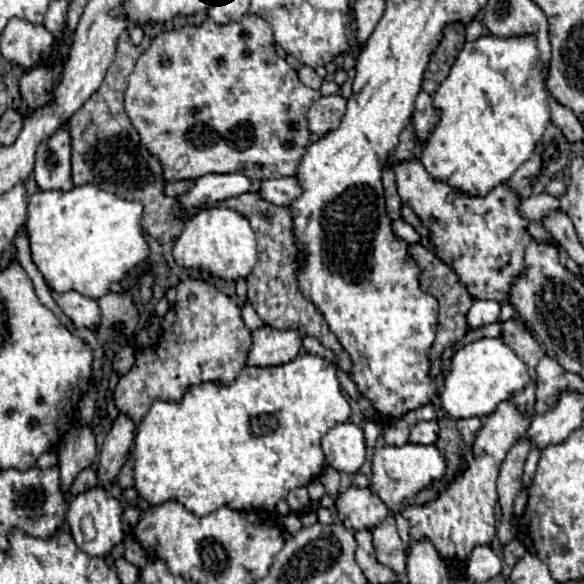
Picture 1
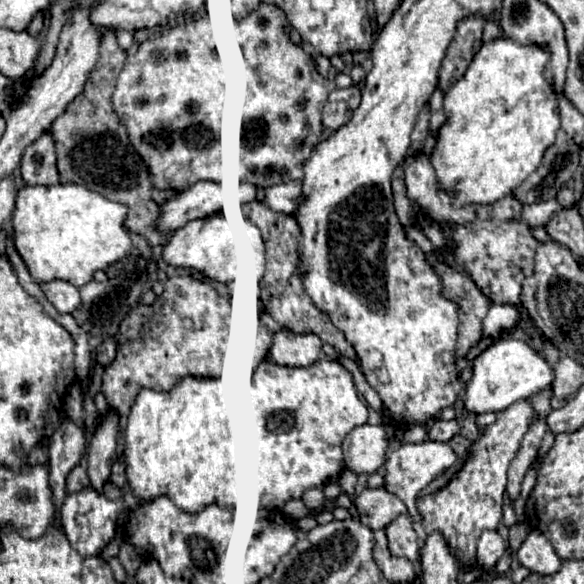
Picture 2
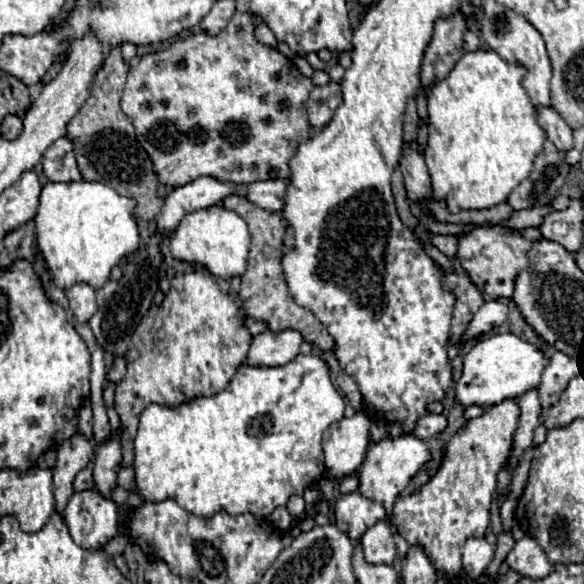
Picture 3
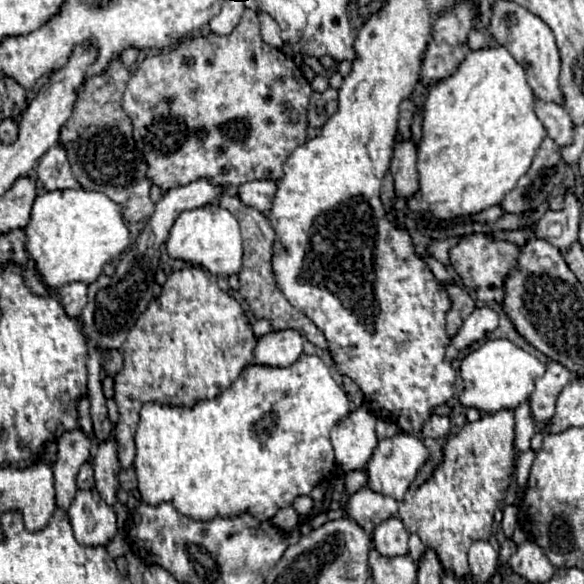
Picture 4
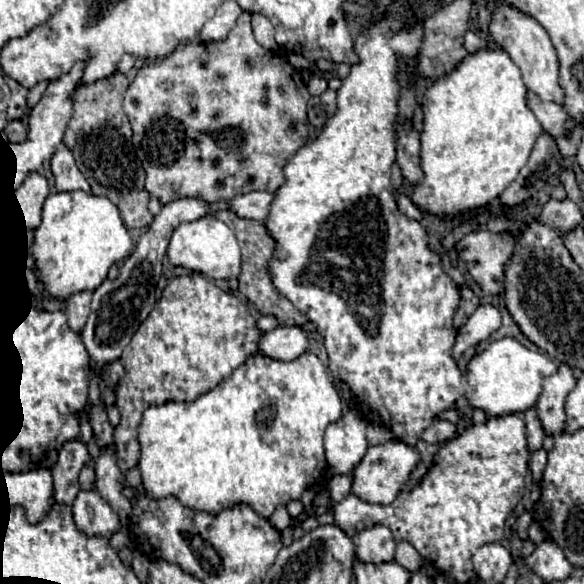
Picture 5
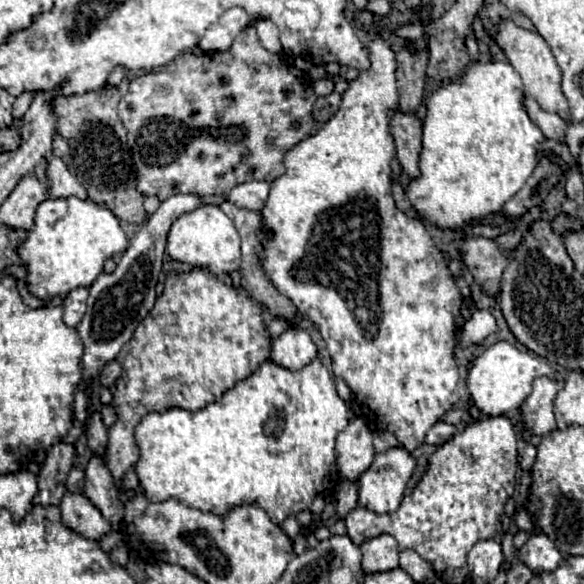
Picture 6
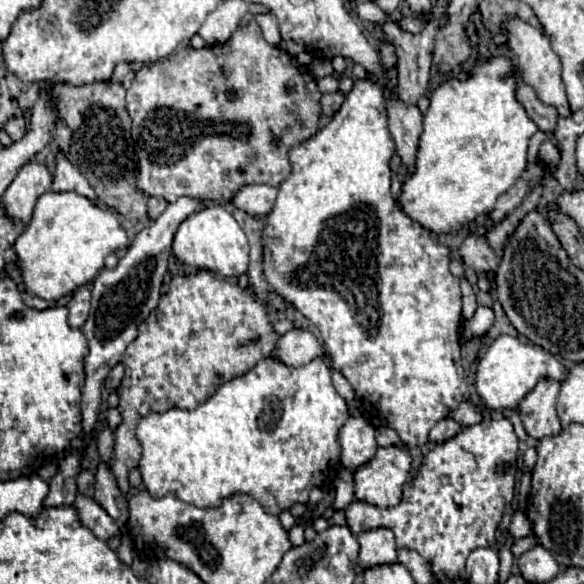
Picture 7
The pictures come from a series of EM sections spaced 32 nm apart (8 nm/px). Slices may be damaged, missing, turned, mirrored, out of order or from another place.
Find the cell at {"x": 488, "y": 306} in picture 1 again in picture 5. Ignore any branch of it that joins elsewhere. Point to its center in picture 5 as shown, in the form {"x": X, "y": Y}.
{"x": 482, "y": 324}

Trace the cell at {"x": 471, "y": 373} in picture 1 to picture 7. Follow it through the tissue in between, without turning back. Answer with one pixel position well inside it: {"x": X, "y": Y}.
{"x": 507, "y": 371}

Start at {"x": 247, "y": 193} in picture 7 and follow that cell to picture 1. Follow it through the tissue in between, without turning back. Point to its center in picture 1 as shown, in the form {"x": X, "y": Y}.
{"x": 281, "y": 191}

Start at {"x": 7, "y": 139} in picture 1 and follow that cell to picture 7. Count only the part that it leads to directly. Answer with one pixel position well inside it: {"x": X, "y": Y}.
{"x": 16, "y": 128}

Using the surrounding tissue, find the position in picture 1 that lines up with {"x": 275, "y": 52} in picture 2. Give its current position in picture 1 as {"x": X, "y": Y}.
{"x": 257, "y": 63}

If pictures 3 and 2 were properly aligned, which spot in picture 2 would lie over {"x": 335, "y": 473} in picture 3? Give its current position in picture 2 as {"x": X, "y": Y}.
{"x": 358, "y": 471}

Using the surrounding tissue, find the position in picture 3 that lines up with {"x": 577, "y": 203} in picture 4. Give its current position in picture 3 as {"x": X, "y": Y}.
{"x": 581, "y": 204}

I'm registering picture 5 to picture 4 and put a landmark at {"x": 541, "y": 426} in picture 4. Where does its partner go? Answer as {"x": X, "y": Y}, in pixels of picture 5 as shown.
{"x": 552, "y": 427}

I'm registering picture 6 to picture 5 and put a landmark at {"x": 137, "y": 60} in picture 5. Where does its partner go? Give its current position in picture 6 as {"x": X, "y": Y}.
{"x": 131, "y": 67}

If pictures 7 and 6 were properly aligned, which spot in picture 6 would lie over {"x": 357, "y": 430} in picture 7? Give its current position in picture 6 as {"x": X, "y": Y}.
{"x": 357, "y": 437}

